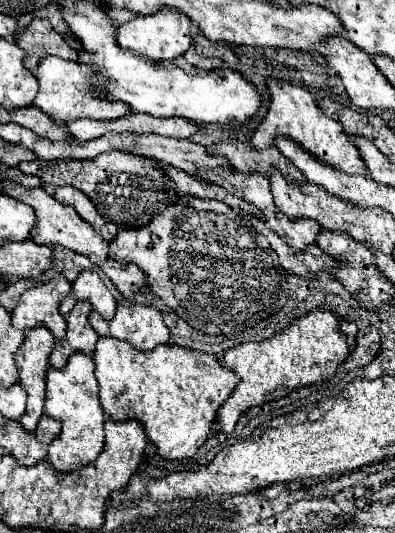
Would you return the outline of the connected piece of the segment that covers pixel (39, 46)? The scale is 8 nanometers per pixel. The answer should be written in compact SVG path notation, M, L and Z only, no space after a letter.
M34 19L30 27L26 27L24 33L16 39L16 43L28 55L24 61L24 67L28 71L34 71L38 63L42 61L42 57L46 55L56 55L60 59L78 61L78 51L60 33L56 33L46 19Z

